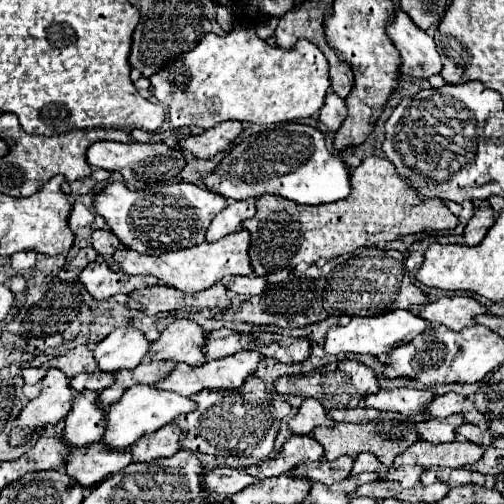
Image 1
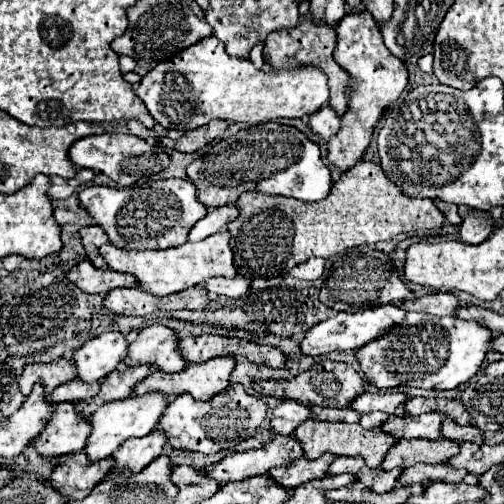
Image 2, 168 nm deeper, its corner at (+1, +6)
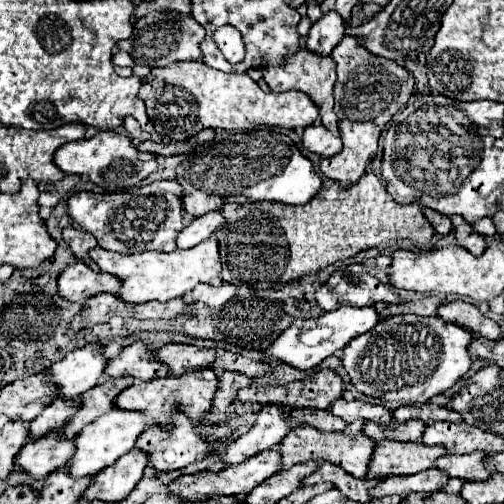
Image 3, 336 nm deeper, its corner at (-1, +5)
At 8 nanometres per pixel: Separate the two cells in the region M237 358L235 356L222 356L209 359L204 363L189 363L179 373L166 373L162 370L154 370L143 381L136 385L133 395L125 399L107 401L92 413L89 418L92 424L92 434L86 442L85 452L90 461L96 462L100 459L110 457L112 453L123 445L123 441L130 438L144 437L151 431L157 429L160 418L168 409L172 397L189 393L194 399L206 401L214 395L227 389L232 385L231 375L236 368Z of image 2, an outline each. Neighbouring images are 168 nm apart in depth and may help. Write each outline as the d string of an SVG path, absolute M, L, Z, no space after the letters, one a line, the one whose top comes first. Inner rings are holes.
M222 356L209 359L204 363L189 363L183 371L179 373L166 373L162 370L154 370L143 381L136 385L134 394L142 396L145 393L160 392L166 396L179 396L189 393L194 399L206 401L214 395L227 389L232 385L231 375L236 368L237 358L235 356Z
M153 392L145 393L142 396L133 394L125 399L104 403L89 418L92 424L92 434L88 437L85 447L88 459L96 462L110 457L112 453L116 452L116 449L119 449L120 445L123 445L123 441L130 438L144 437L144 435L148 435L151 431L155 431L157 425L159 425L160 418L164 416L164 411L168 409L171 400L171 396L166 396L160 392Z

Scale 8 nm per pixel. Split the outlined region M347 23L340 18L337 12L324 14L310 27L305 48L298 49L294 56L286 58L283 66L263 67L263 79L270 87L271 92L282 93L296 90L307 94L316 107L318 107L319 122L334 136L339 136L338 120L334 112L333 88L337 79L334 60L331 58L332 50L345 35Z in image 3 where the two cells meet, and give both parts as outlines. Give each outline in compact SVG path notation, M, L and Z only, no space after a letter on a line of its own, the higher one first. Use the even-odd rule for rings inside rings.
M337 12L324 14L311 25L307 35L306 50L320 56L331 55L332 50L345 35L346 28L347 23L344 23Z
M306 48L298 49L294 56L286 58L283 66L269 66L262 69L263 79L270 87L271 92L282 93L296 90L307 94L316 107L318 107L319 122L325 126L334 136L339 136L338 120L334 112L333 88L337 79L334 60L331 55L320 56L314 52L307 51Z

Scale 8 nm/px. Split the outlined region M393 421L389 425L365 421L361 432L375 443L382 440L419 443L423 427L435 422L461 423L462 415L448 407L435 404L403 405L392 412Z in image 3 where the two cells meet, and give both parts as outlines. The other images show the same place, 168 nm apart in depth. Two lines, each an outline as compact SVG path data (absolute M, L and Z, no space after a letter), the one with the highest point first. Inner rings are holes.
M435 404L403 405L392 412L393 421L406 422L407 420L419 420L424 424L435 422L461 423L462 415L448 407L442 408Z
M407 420L402 423L392 421L389 425L378 425L377 422L365 421L361 432L375 443L382 440L419 443L423 427L426 427L426 424L419 420Z

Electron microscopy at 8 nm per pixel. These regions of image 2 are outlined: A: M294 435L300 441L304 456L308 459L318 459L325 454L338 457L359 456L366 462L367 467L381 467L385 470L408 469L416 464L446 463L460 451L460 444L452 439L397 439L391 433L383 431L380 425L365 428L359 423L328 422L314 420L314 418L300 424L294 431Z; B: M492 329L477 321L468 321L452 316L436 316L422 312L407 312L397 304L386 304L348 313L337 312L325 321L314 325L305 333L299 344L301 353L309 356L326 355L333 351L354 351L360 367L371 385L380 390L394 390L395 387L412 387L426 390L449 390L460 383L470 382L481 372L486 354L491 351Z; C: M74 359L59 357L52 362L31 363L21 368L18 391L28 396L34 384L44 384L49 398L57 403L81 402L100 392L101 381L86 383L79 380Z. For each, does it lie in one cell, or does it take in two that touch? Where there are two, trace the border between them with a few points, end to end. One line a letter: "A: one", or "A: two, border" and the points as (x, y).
A: two, border (397, 439), (387, 451), (381, 466)
B: two, border (407, 312), (394, 328), (390, 328), (383, 335), (363, 344), (354, 351)
C: two, border (76, 376), (60, 384), (49, 393)

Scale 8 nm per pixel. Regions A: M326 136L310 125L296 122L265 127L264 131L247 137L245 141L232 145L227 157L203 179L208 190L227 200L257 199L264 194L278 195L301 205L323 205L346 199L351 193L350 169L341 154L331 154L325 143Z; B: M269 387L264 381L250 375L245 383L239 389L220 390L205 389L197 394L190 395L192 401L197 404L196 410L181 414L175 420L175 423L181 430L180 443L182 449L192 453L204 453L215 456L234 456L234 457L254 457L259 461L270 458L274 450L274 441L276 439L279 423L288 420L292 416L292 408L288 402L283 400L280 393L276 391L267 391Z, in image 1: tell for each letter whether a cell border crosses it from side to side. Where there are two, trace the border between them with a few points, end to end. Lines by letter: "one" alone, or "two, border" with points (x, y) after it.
A: one
B: one

